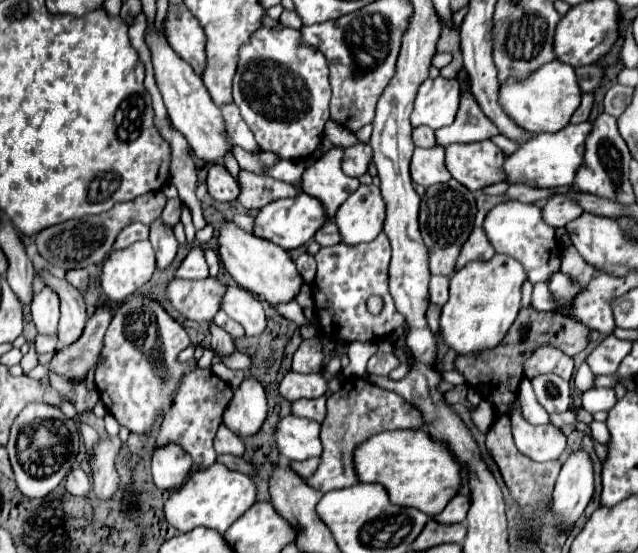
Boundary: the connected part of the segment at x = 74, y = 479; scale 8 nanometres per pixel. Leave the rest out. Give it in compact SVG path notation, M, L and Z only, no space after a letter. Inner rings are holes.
M80 468L73 469L67 476L66 490L72 492L79 492L81 497L88 497L91 490L91 484L88 475Z

